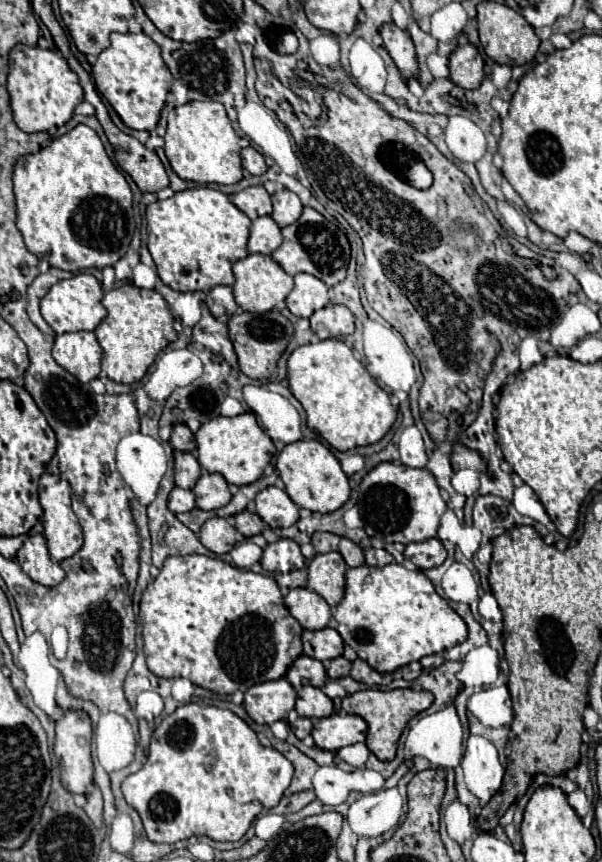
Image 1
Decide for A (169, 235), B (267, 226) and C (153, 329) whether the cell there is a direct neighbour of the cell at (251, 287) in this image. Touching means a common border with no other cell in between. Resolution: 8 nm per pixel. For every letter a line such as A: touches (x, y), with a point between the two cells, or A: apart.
A: touches (232, 269)
B: touches (260, 253)
C: apart

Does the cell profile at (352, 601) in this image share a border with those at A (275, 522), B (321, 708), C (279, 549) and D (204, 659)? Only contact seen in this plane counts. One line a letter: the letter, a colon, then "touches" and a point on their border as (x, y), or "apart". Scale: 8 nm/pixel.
A: apart
B: apart
C: apart
D: apart

